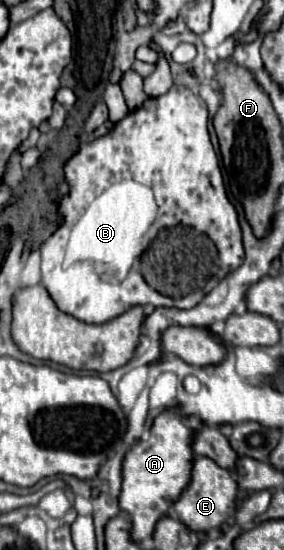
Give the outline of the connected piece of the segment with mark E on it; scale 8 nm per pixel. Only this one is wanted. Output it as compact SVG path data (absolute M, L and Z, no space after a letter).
M205 456L195 458L191 476L193 476L191 484L181 494L181 498L173 504L173 508L177 512L175 514L177 520L181 520L193 532L209 532L213 528L221 528L227 522L227 518L231 518L235 514L235 506L237 506L237 480L235 480L235 476Z

